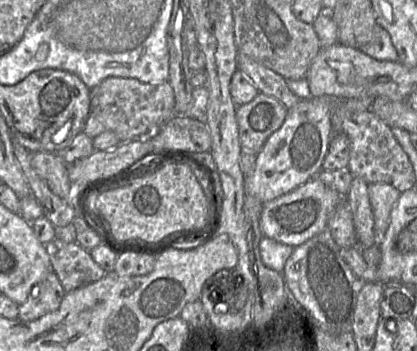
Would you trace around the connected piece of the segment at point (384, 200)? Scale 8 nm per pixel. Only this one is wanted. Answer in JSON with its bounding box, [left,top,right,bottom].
[368,183,401,245]

